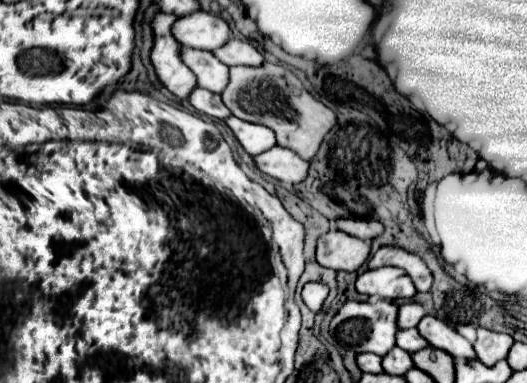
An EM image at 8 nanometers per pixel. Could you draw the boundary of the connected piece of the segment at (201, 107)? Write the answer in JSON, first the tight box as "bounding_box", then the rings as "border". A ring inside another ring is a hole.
{"bounding_box":[189,88,231,120],"border":[[[195,88],[195,90],[191,92],[191,96],[189,96],[189,102],[191,102],[191,106],[193,106],[197,112],[201,112],[201,114],[205,114],[205,116],[209,116],[209,118],[225,120],[225,118],[231,116],[229,108],[227,108],[227,106],[223,104],[223,100],[221,100],[221,94],[209,92],[209,90],[205,90],[205,88]]]}

